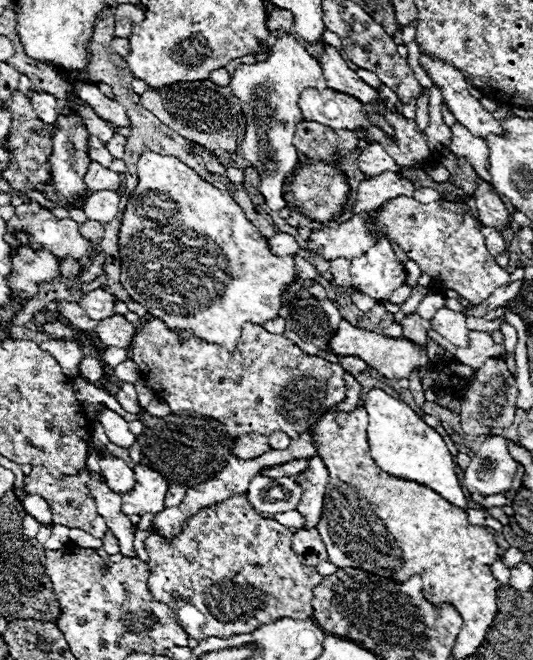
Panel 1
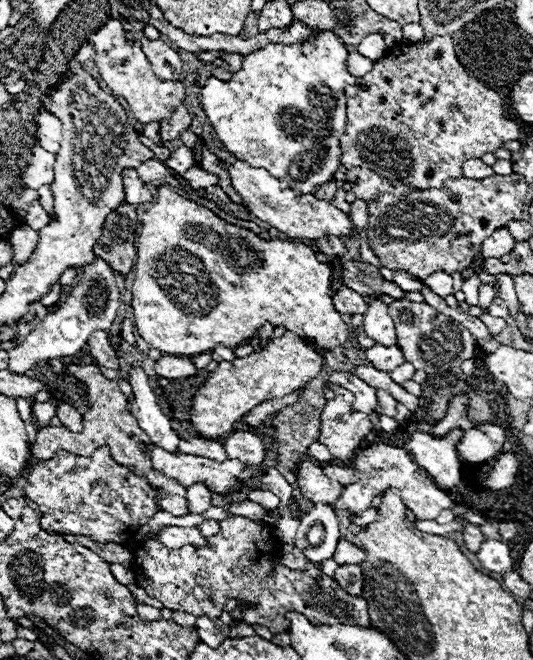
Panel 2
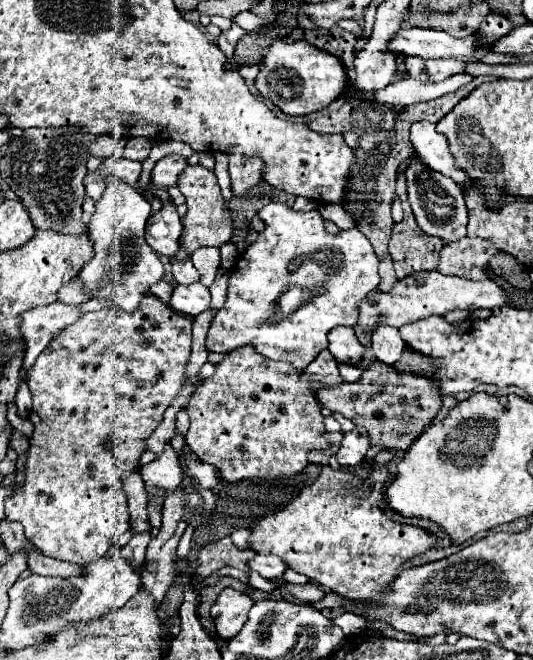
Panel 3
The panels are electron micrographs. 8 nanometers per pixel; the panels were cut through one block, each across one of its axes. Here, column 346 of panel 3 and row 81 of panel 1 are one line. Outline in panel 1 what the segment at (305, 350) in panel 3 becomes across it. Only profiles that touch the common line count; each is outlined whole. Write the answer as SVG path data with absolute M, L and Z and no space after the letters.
M282 34L276 40L272 54L266 62L256 64L240 64L238 70L230 78L230 90L242 102L242 112L246 118L246 134L240 144L240 154L260 174L262 182L258 186L260 194L266 198L270 210L282 210L286 200L282 198L284 178L298 164L298 150L294 148L294 130L296 124L304 120L298 100L306 88L326 88L326 80L320 64L308 54L304 44L296 40L292 34Z

